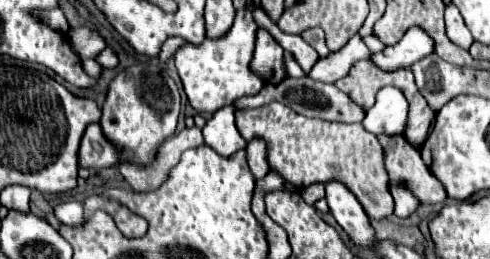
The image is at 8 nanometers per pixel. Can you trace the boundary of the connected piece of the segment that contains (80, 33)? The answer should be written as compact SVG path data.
M90 27L70 29L70 31L68 31L68 39L70 39L72 47L76 49L76 53L78 53L82 59L96 57L96 55L106 47L104 37L102 37L98 31L90 29Z

